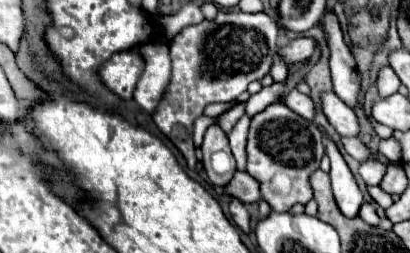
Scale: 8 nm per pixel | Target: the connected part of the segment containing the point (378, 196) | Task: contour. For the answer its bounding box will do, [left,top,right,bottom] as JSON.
[368,187,394,209]

